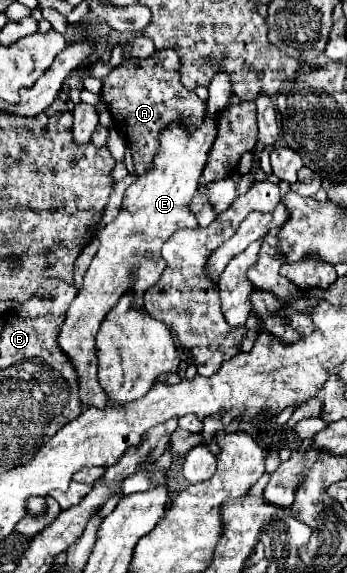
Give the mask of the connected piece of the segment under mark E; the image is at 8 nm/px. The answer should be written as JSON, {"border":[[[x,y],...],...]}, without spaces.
{"border":[[[218,72],[214,76],[214,80],[210,82],[208,86],[208,92],[210,92],[210,98],[206,102],[206,120],[202,122],[202,126],[198,126],[196,130],[188,132],[184,126],[180,124],[172,124],[168,128],[164,128],[160,132],[160,148],[154,156],[154,168],[142,176],[142,178],[136,178],[130,188],[124,192],[124,200],[122,200],[122,206],[120,206],[120,214],[118,218],[112,222],[112,224],[106,224],[100,232],[98,232],[98,240],[100,240],[100,248],[94,256],[94,260],[90,262],[86,274],[84,274],[84,282],[80,286],[80,292],[78,296],[72,300],[68,312],[66,312],[66,320],[60,328],[60,334],[58,334],[58,346],[62,348],[62,352],[66,352],[66,356],[70,358],[70,364],[74,364],[74,372],[78,374],[78,384],[80,384],[80,396],[90,396],[90,400],[86,402],[88,406],[106,406],[108,400],[106,400],[106,392],[102,392],[102,386],[98,384],[98,378],[96,378],[96,334],[98,334],[98,328],[102,324],[102,320],[106,318],[106,314],[114,308],[114,304],[118,302],[118,298],[130,288],[130,272],[132,270],[138,270],[140,276],[136,276],[132,288],[136,288],[136,298],[142,298],[144,292],[158,282],[162,270],[166,268],[166,260],[162,260],[160,256],[160,248],[162,244],[178,230],[178,228],[196,228],[198,222],[194,218],[194,214],[190,214],[188,210],[188,204],[192,200],[192,196],[196,194],[198,190],[198,178],[202,174],[202,168],[206,164],[206,158],[208,158],[208,150],[214,142],[214,136],[216,136],[216,116],[218,112],[222,112],[224,108],[230,106],[230,76],[226,72]]]}

